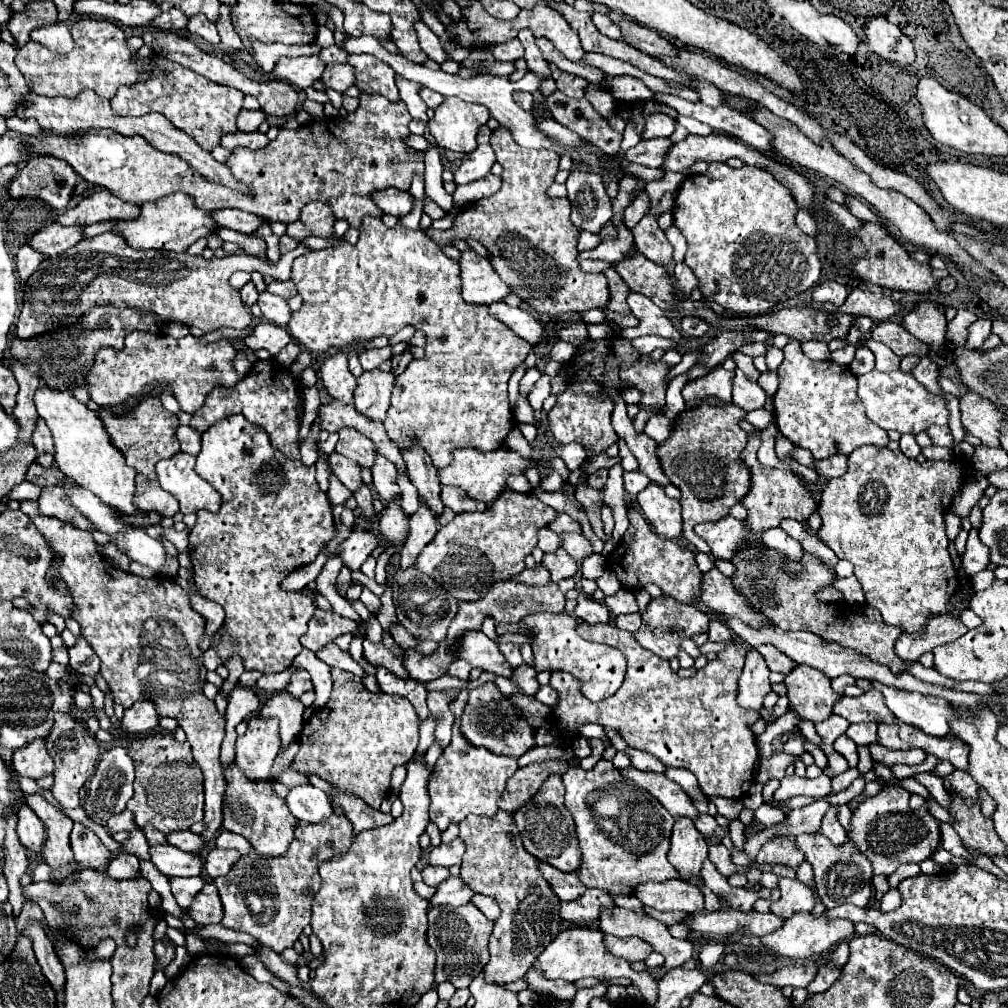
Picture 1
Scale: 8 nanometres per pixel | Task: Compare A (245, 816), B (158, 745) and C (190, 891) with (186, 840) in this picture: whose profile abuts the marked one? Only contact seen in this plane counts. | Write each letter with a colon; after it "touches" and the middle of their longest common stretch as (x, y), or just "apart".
A: apart
B: touches (176, 830)
C: apart

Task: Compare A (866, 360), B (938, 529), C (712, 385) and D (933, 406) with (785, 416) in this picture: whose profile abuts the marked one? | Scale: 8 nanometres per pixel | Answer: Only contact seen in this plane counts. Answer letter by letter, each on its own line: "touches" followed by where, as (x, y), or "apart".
A: touches (851, 372)
B: touches (867, 444)
C: apart
D: touches (865, 408)

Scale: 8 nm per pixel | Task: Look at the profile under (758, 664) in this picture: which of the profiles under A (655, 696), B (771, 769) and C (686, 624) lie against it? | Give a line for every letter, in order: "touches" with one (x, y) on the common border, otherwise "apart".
A: touches (737, 689)
B: apart
C: apart

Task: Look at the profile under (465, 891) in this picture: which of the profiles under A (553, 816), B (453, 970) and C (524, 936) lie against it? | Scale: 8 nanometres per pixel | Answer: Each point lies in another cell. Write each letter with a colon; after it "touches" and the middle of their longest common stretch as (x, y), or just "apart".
A: apart
B: touches (450, 905)
C: touches (467, 883)

